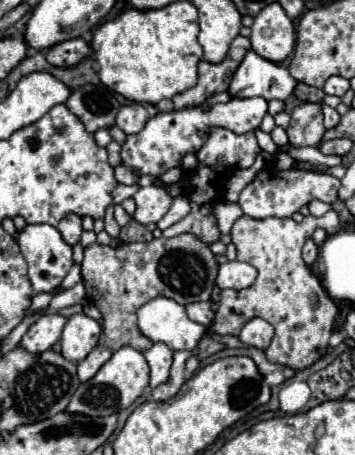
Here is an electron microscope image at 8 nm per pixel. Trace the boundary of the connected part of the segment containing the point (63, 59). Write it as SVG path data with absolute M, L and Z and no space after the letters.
M76 37L76 39L62 41L62 43L54 45L52 49L48 49L46 61L54 67L76 67L90 53L92 53L90 45L82 37Z

